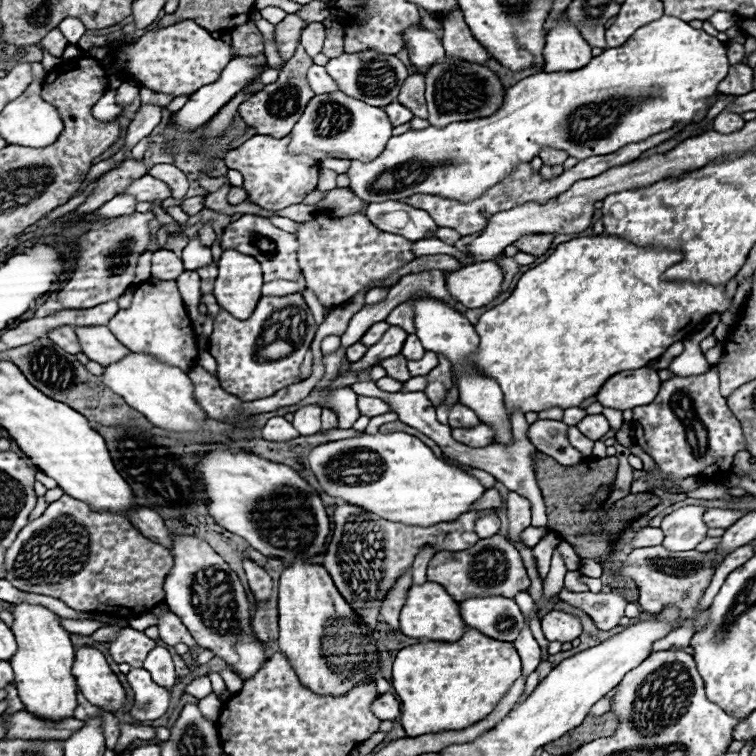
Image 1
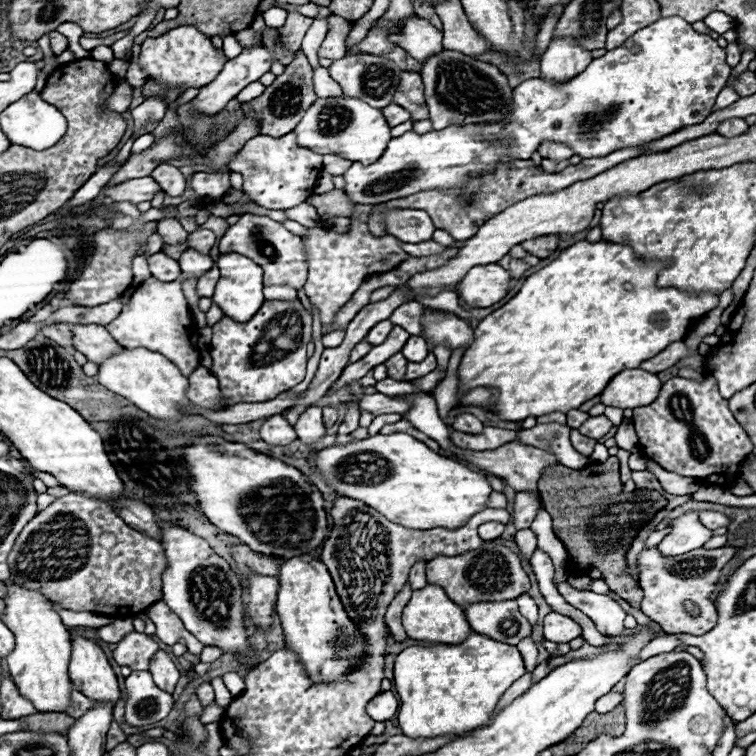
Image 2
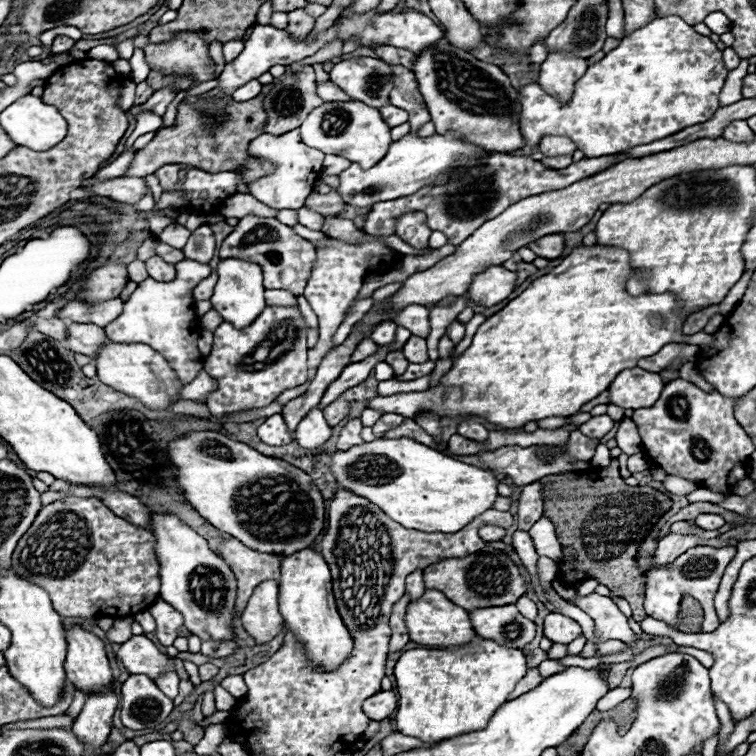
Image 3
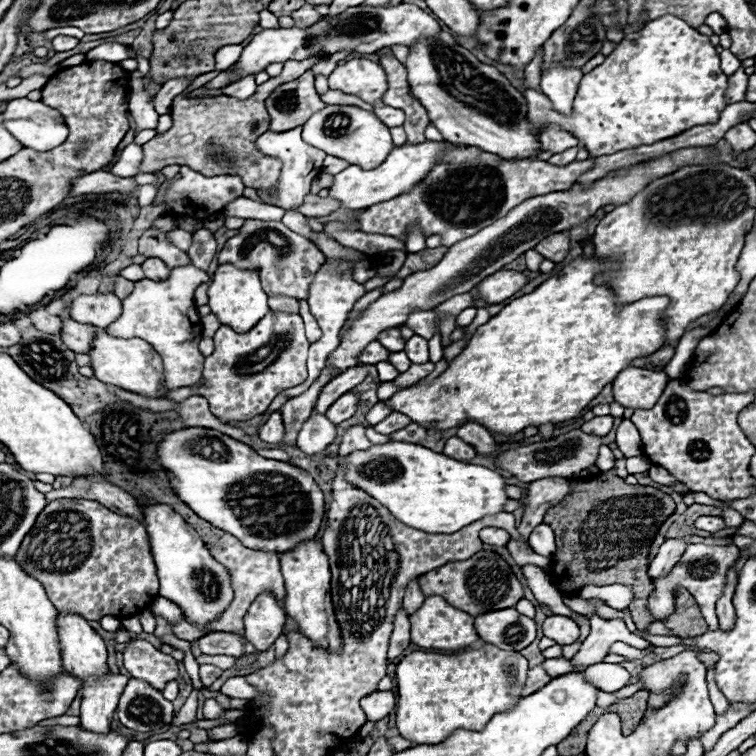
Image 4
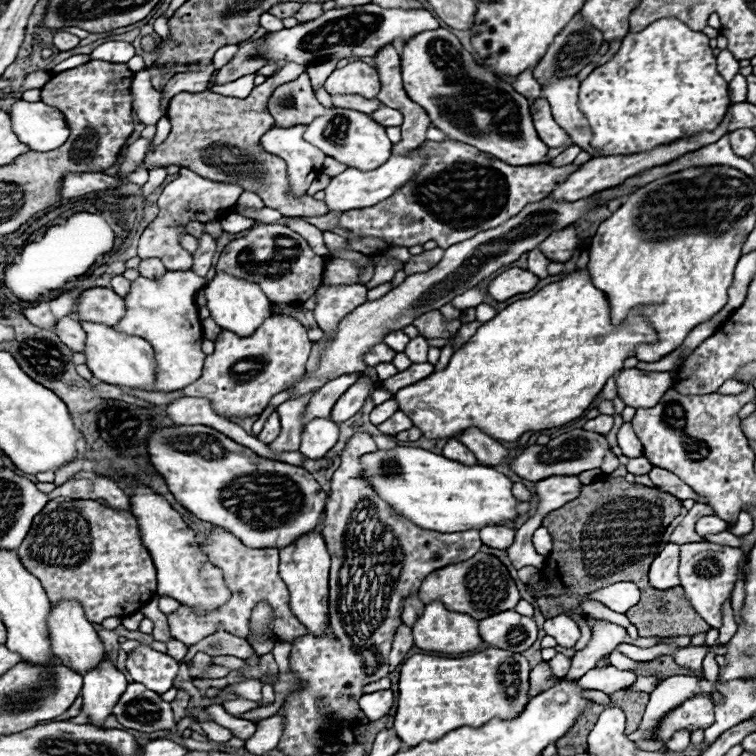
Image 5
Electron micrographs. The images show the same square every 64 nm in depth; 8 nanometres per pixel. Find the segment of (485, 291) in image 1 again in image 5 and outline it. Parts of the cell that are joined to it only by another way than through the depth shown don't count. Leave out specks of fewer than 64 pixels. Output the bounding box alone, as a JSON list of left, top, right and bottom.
[486,268,538,300]

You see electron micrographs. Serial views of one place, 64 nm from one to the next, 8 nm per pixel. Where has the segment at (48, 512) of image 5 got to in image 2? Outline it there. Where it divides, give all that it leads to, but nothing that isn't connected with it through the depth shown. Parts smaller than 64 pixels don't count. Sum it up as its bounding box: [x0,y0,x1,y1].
[8,496,168,616]

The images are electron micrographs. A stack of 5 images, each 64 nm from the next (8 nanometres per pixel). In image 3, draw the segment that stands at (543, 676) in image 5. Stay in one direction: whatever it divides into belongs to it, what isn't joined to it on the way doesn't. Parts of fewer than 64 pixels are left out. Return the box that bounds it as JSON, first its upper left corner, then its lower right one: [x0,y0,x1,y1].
[508,668,544,700]

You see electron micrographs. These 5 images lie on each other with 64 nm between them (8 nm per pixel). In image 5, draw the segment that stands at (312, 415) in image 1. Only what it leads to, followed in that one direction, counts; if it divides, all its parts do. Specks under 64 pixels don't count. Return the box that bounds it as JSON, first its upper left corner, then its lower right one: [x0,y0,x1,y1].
[300,418,338,458]

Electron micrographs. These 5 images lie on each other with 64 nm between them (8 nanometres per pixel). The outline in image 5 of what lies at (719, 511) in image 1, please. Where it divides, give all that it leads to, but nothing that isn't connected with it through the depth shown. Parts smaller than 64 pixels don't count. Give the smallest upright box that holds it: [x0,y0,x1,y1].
[696,516,726,536]

